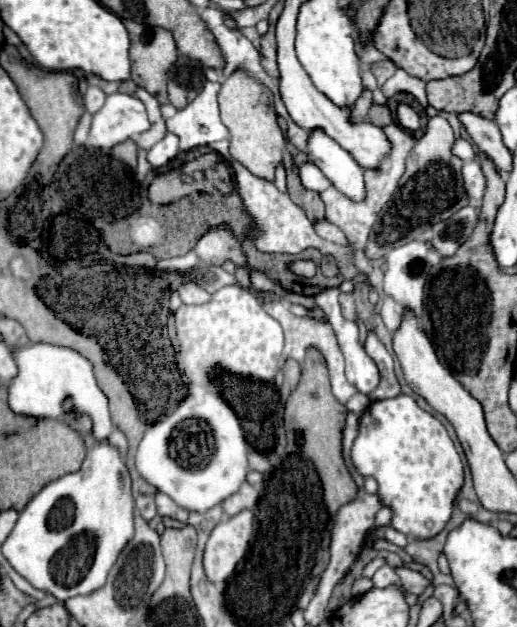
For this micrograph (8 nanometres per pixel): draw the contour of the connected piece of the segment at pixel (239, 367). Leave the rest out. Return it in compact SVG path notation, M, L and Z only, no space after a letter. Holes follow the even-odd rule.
M236 285L212 293L208 303L182 305L174 313L174 319L182 381L189 382L191 393L170 415L148 427L136 451L136 469L150 485L172 497L186 511L206 513L238 491L242 483L256 485L262 479L262 485L254 487L259 500L267 477L280 467L284 458L282 454L286 452L287 444L284 430L278 428L276 448L273 453L264 454L263 458L244 439L241 421L222 399L214 377L218 371L228 371L232 375L272 382L284 347L282 327L262 309L252 291ZM172 423L176 423L176 427L172 427Z

